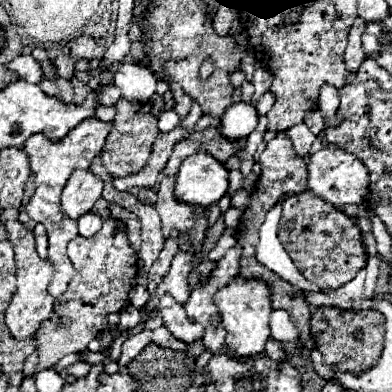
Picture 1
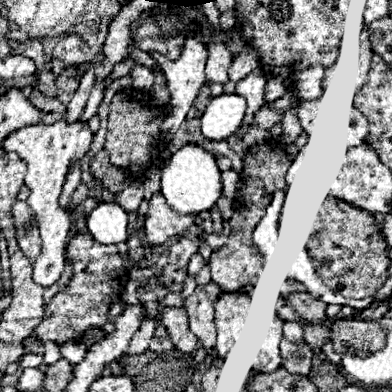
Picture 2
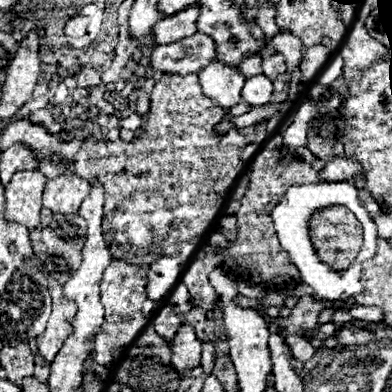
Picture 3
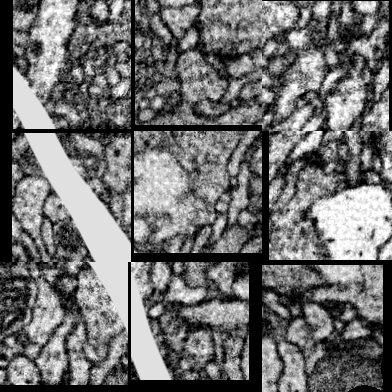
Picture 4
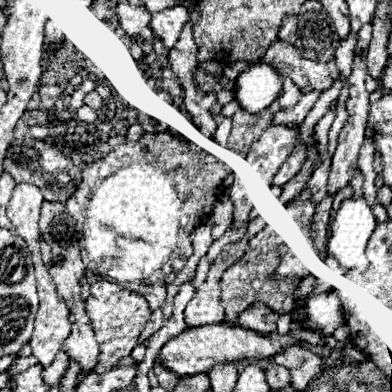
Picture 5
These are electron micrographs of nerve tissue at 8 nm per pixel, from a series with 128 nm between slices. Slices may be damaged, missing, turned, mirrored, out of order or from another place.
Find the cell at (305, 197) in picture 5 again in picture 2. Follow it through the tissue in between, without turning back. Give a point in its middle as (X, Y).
(239, 264)

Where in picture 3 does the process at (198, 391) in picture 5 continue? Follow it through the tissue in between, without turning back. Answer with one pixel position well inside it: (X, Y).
(186, 349)

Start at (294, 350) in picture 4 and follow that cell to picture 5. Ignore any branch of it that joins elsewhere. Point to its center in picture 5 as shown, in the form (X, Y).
(278, 378)

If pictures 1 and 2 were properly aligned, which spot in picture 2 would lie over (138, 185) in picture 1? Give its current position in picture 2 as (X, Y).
(126, 181)

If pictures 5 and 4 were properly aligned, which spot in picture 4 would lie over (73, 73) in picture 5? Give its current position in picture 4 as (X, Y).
(109, 53)

